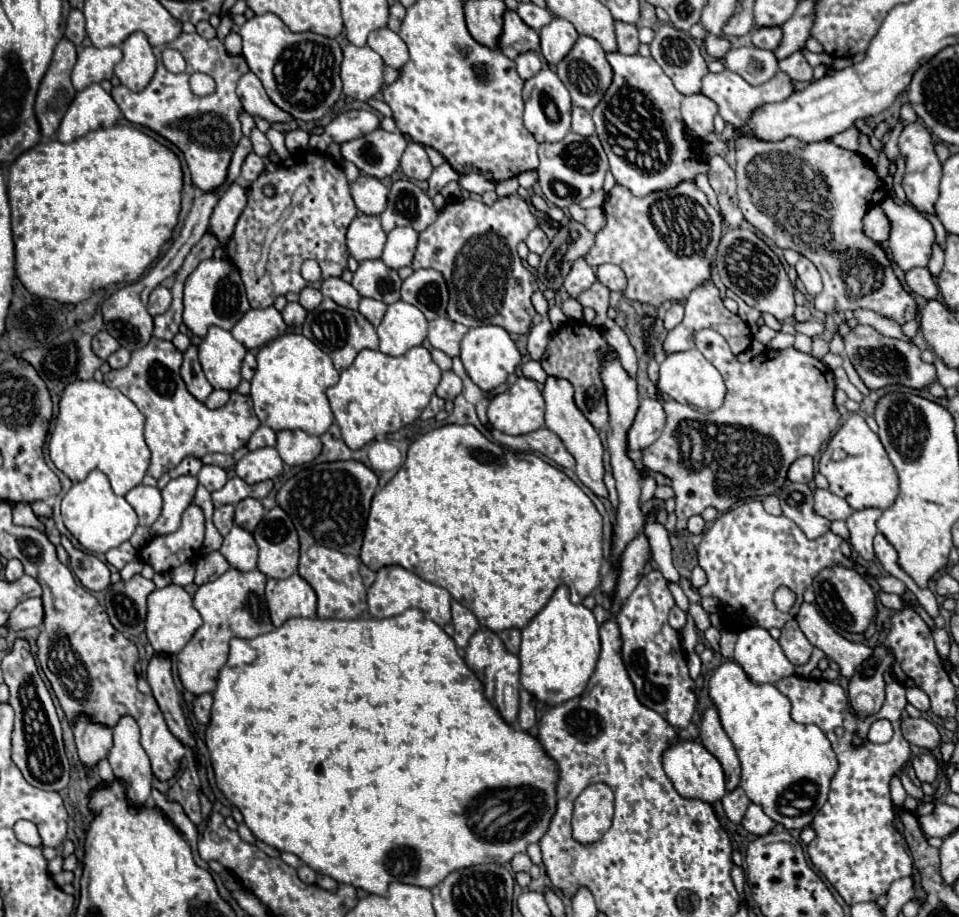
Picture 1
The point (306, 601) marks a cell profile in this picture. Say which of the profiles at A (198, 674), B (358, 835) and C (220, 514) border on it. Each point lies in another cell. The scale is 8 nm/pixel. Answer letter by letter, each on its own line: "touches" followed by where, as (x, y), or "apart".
A: touches (266, 605)
B: touches (296, 617)
C: apart

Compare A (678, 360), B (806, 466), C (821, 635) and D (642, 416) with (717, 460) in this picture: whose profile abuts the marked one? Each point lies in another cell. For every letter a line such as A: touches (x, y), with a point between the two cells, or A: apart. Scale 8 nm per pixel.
A: touches (722, 379)
B: touches (794, 461)
C: apart
D: touches (662, 428)

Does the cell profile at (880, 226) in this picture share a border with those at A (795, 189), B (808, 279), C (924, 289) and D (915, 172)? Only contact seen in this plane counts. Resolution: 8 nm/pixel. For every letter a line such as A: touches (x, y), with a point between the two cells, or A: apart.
A: touches (863, 227)
B: apart
C: apart
D: apart

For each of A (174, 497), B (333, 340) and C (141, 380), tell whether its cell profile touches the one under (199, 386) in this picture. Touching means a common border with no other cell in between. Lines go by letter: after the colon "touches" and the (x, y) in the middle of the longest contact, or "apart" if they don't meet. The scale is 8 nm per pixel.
A: apart
B: apart
C: touches (185, 383)

